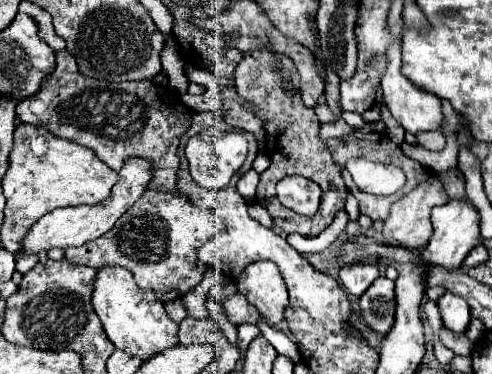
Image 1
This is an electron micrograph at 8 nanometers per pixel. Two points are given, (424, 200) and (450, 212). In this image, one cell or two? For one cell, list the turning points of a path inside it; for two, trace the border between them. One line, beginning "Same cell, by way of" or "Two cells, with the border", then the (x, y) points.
Two cells, with the border (420, 252), (423, 247), (427, 246), (432, 237), (432, 208), (446, 204), (446, 202), (449, 202), (449, 199)

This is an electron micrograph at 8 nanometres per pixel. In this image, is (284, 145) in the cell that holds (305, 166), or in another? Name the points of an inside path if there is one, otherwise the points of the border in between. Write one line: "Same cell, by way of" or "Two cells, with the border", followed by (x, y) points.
Same cell, by way of (301, 150)

